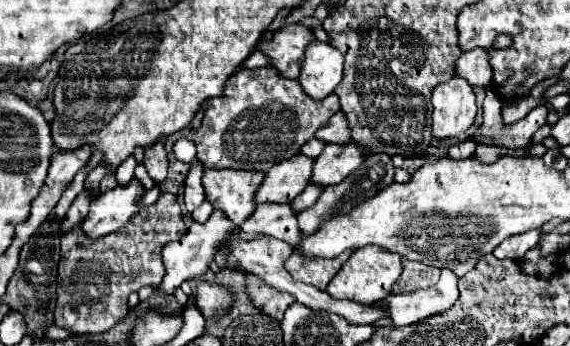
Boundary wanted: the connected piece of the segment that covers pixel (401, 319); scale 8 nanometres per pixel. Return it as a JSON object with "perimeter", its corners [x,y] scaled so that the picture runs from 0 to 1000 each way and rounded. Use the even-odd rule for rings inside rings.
{"perimeter":[[[775,772],[772,806],[765,824],[744,835],[744,841],[723,841],[709,853],[684,847],[677,864],[656,876],[670,882],[681,922],[691,939],[719,939],[733,922],[747,922],[747,910],[761,910],[768,899],[779,899],[796,882],[804,864],[804,829],[800,829],[800,789],[793,777]]]}

